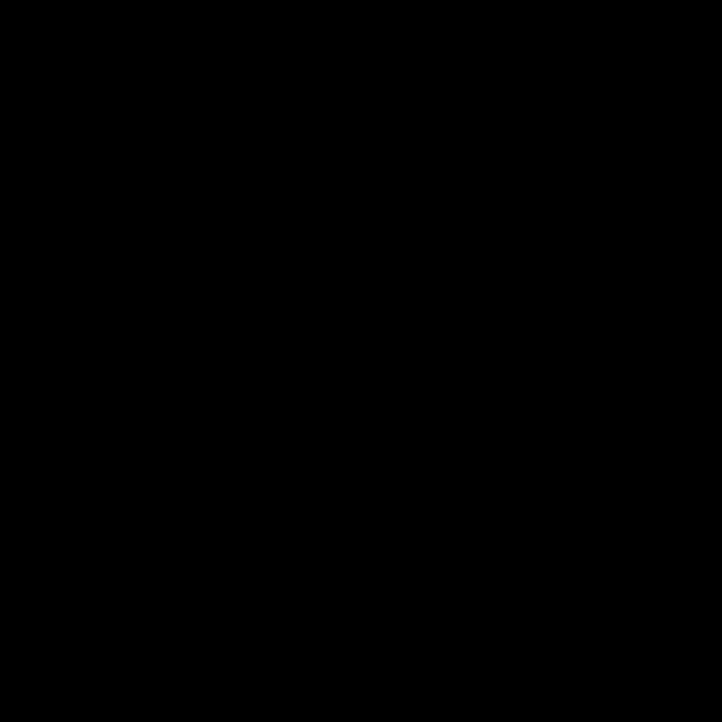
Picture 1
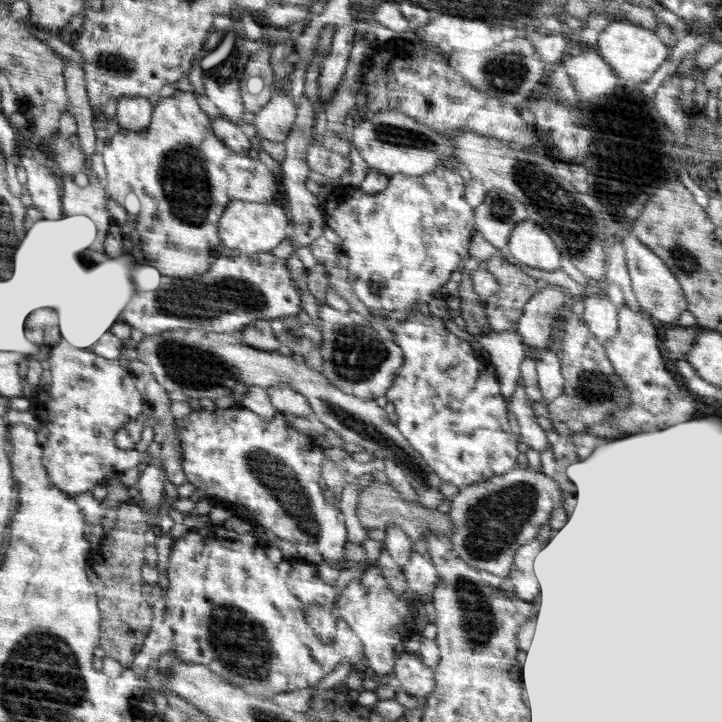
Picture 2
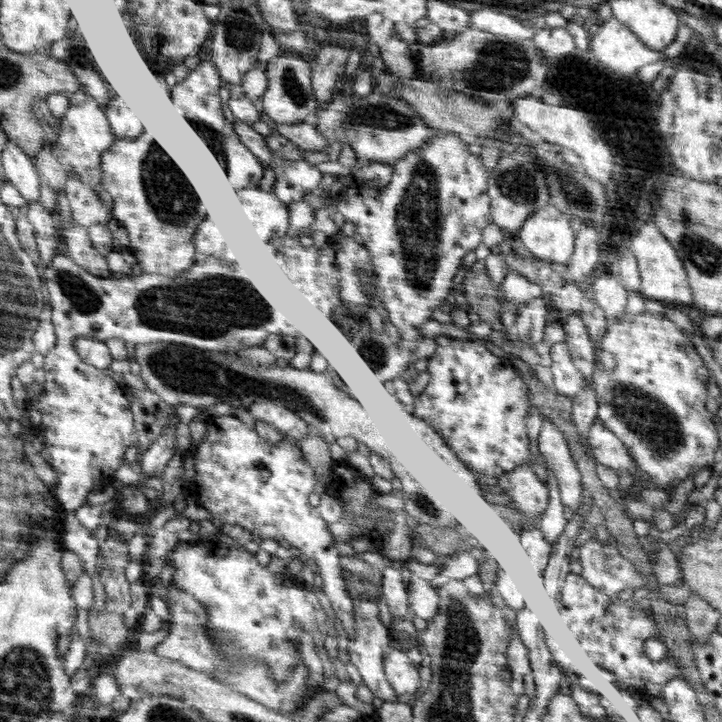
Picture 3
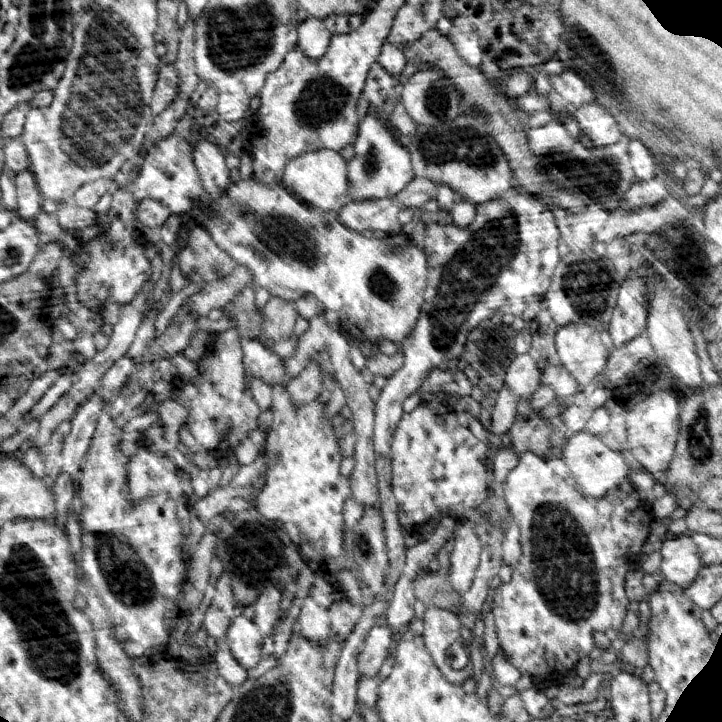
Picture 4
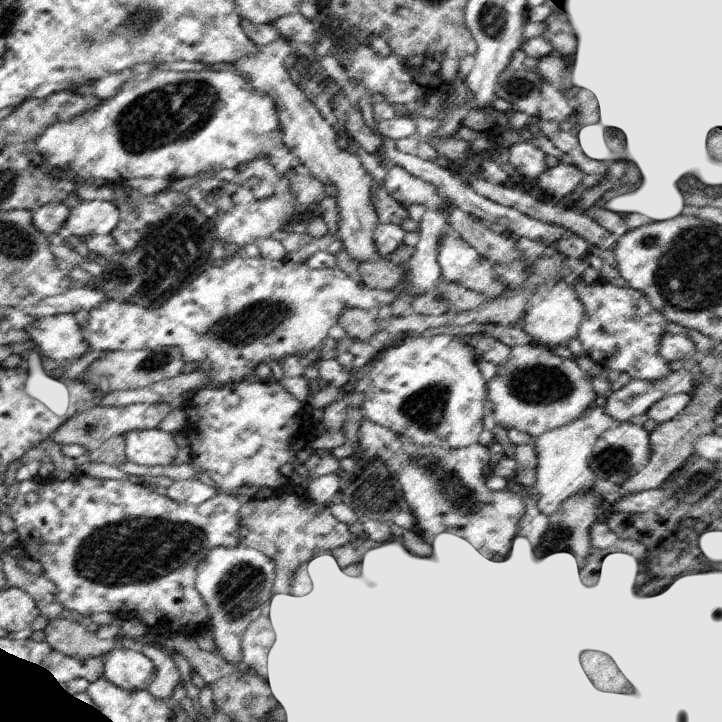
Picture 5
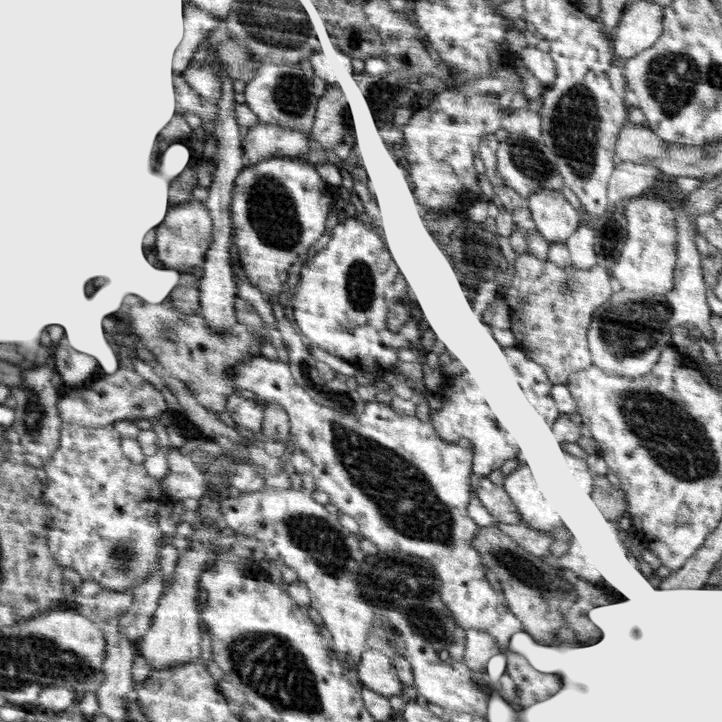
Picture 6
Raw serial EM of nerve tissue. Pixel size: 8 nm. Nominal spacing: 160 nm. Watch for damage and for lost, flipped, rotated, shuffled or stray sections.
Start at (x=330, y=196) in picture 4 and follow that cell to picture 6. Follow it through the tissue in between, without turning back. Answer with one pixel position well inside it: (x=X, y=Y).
(x=184, y=238)

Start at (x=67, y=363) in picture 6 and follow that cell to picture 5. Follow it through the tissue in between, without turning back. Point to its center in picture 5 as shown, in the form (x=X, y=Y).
(x=528, y=161)

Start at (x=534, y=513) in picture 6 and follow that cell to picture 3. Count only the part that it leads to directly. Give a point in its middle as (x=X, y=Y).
(x=555, y=453)

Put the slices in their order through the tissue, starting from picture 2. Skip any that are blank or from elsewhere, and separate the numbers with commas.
2, 3, 4, 5, 6

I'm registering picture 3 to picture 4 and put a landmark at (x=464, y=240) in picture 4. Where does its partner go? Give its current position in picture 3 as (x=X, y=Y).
(x=397, y=196)

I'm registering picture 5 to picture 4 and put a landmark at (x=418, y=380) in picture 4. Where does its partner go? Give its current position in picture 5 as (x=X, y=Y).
(x=338, y=417)

